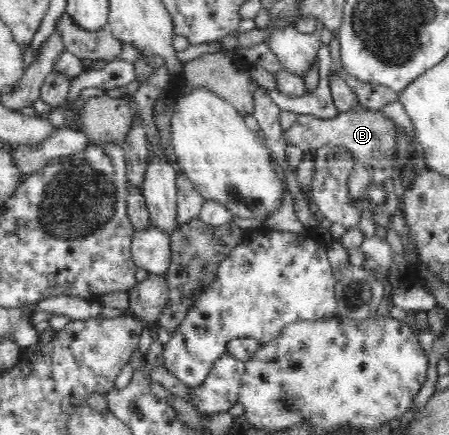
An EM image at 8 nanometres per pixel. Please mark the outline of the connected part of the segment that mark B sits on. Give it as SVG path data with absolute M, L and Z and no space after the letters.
M363 108L356 115L337 115L332 120L322 120L313 116L297 116L297 121L291 128L282 132L282 141L287 148L300 149L303 154L312 154L316 150L334 146L342 147L350 154L355 162L370 170L374 184L382 185L392 176L398 161L393 158L393 150L396 148L396 135L394 135L394 124L386 120L378 112L368 111Z

